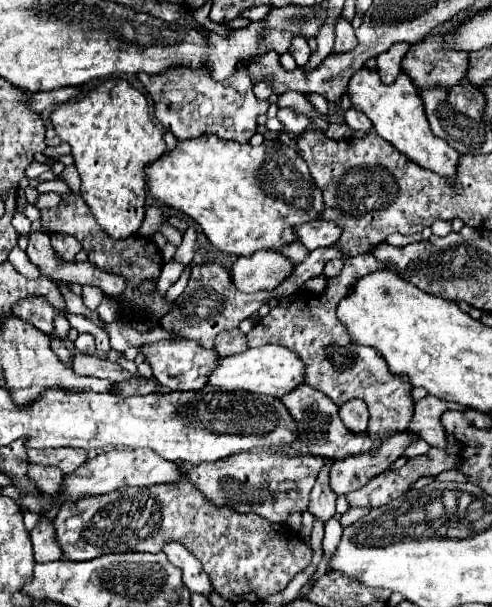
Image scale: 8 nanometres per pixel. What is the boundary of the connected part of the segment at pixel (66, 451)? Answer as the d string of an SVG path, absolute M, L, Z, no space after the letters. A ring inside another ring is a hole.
M52 448L52 450L28 450L28 460L32 464L56 466L64 474L74 472L82 462L86 462L86 452L80 448Z

